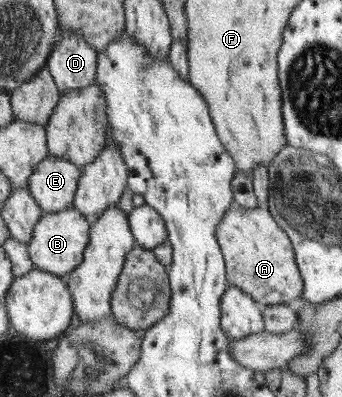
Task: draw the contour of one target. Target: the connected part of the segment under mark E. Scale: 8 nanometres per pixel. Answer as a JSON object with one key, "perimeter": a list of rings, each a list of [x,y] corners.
{"perimeter":[[[50,155],[37,165],[35,173],[29,177],[29,186],[27,187],[44,212],[54,213],[73,206],[81,177],[82,168],[75,163]]]}

